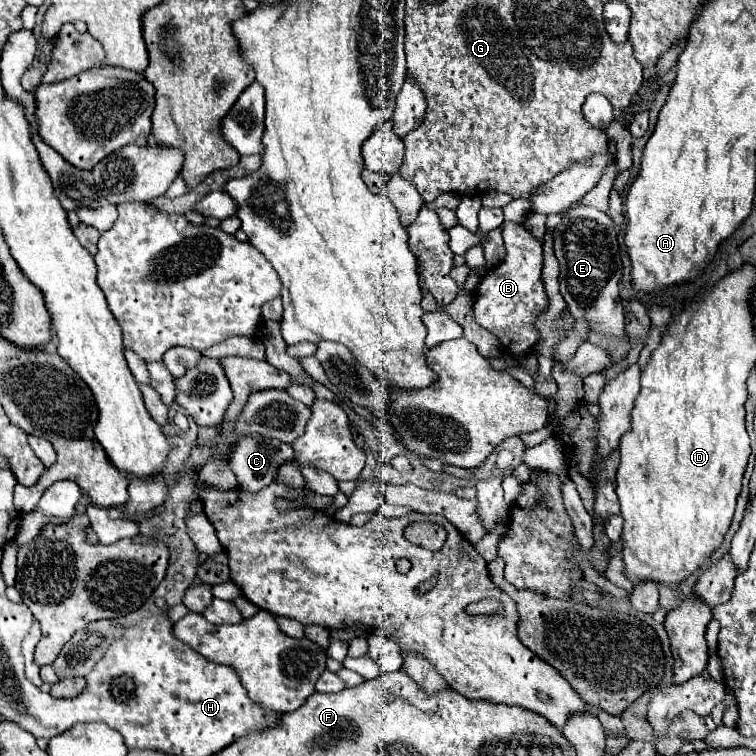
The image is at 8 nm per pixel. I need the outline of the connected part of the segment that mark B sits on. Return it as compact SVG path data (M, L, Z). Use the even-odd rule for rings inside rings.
M506 223L502 237L506 259L498 267L486 271L480 285L476 287L474 317L484 329L500 339L506 353L510 353L512 357L524 357L536 343L536 331L532 325L534 317L548 305L548 297L544 293L544 283L540 277L542 243L528 229L524 229L524 225L518 223Z

